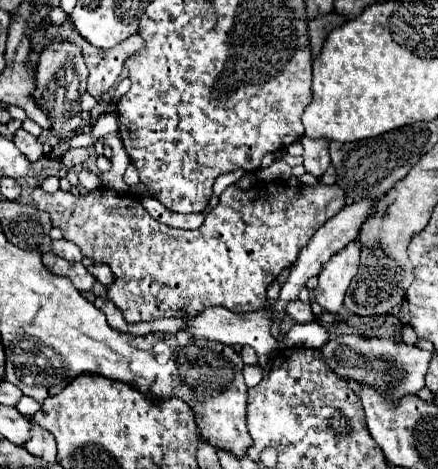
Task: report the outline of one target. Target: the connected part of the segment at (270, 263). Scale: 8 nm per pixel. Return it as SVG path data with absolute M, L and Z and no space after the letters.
M285 181L257 183L251 189L229 185L221 193L219 205L205 215L203 227L185 231L155 221L133 195L121 195L105 187L87 195L73 195L71 191L61 189L47 193L41 187L35 187L31 197L39 211L49 213L53 227L61 229L63 237L75 243L83 255L91 257L95 263L107 263L111 267L115 283L107 289L107 297L123 313L127 323L155 321L161 317L183 319L211 305L219 305L235 313L261 309L267 301L267 287L285 267L291 267L297 261L299 249L311 241L313 233L345 207L345 195L339 185L317 183L313 187L291 187Z

